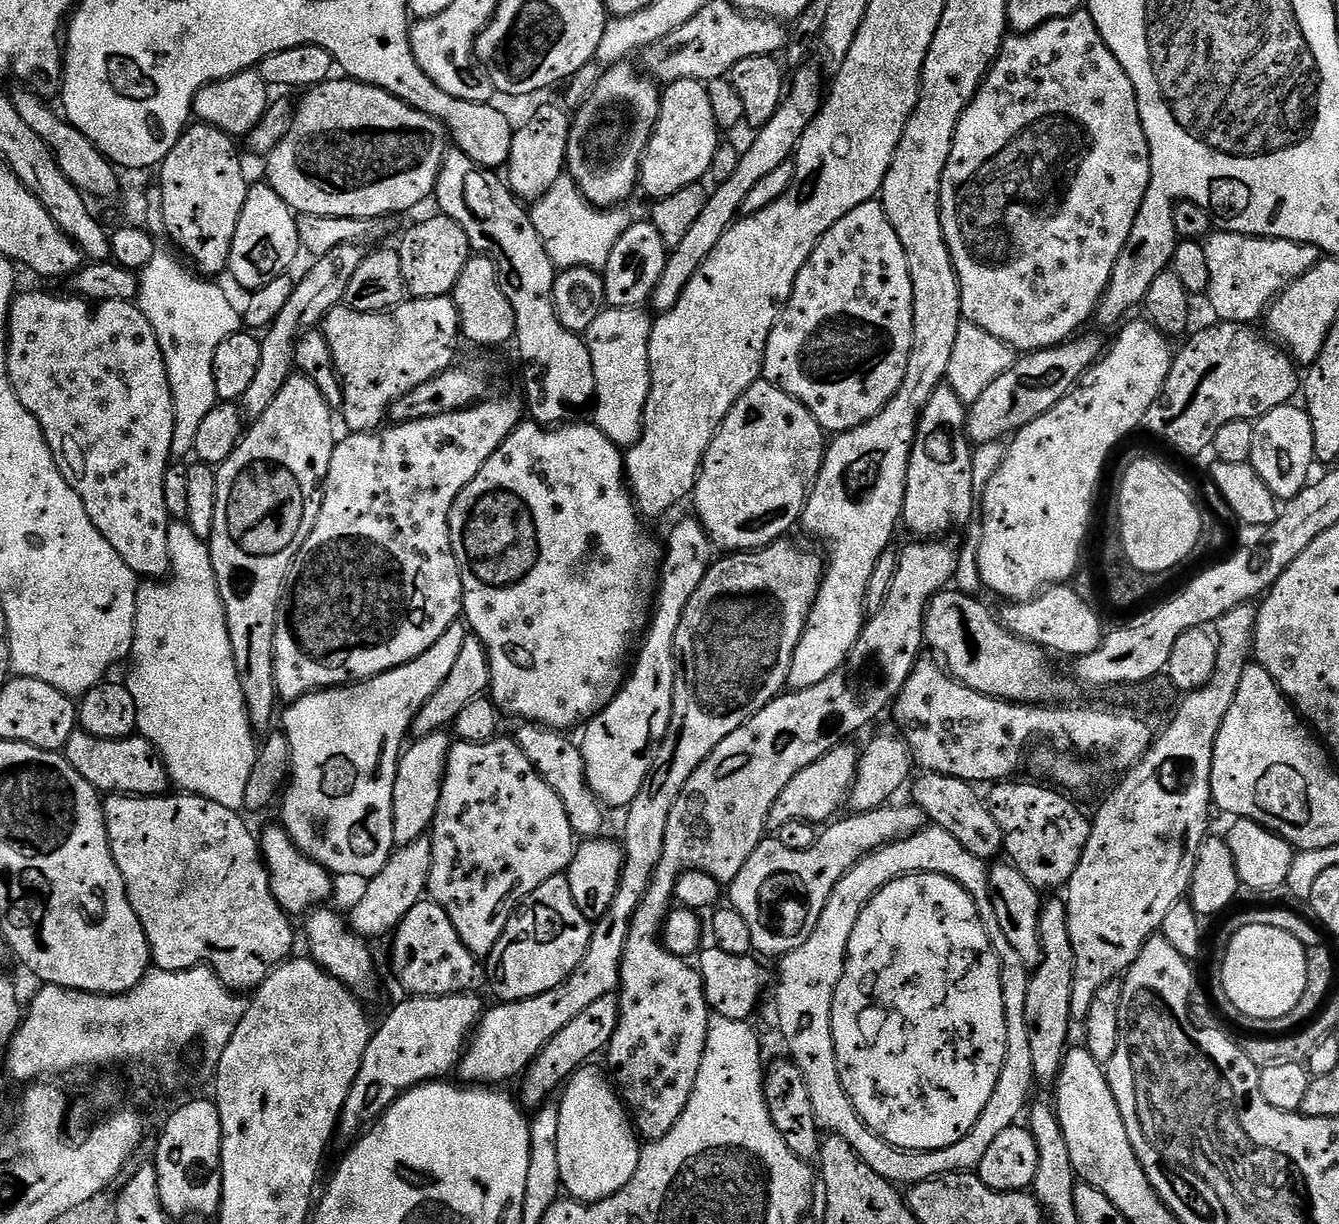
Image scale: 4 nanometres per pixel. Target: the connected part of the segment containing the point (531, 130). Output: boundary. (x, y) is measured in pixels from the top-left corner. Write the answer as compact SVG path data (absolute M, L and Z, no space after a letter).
M544 104L524 125L512 134L510 158L506 165L506 183L521 201L535 202L543 198L550 186L565 175L568 159L568 131L572 125L569 113L559 104Z

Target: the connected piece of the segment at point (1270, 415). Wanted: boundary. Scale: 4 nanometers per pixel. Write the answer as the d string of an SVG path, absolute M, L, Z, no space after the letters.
M1289 402L1270 410L1252 425L1254 430L1254 450L1250 461L1252 469L1259 474L1262 482L1270 486L1277 501L1293 500L1310 482L1308 471L1316 460L1314 454L1314 426L1303 407L1295 408Z

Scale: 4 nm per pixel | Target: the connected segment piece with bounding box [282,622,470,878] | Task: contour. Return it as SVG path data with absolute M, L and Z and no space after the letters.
M454 623L417 660L369 680L308 692L302 698L291 701L285 707L288 708L285 712L283 709L282 731L290 742L292 771L290 783L282 796L282 827L288 831L288 837L297 848L301 848L306 856L318 862L333 877L377 876L392 857L397 847L394 842L394 778L400 753L406 747L418 710L422 710L434 690L446 682L446 674L454 670L454 661L469 634L469 629L463 623Z

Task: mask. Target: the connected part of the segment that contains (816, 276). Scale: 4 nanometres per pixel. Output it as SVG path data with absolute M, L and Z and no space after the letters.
M879 199L871 200L862 206L854 206L854 210L850 210L850 214L846 214L846 218L838 221L814 246L806 266L802 266L802 270L794 282L794 290L790 294L788 303L780 310L774 330L770 330L770 338L766 342L764 351L762 376L774 386L778 386L778 390L790 394L790 398L802 402L802 406L806 406L806 410L810 410L810 414L814 414L814 418L820 423L825 433L848 432L877 416L898 394L898 390L906 378L906 370L910 362L913 330L914 290L910 282L910 266L906 262L906 250L902 250L902 242L898 242L898 234L894 234L894 226L890 226L883 203Z

